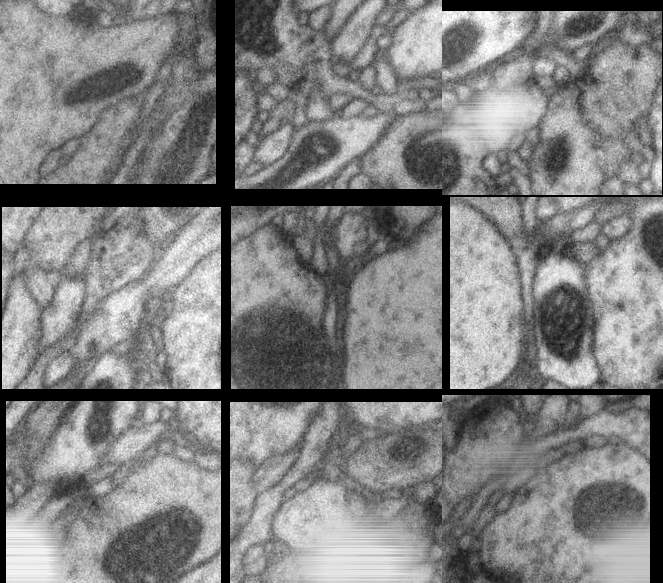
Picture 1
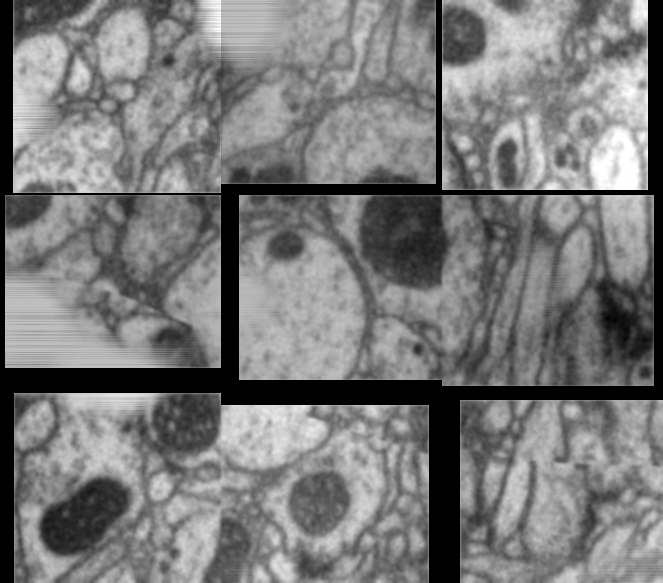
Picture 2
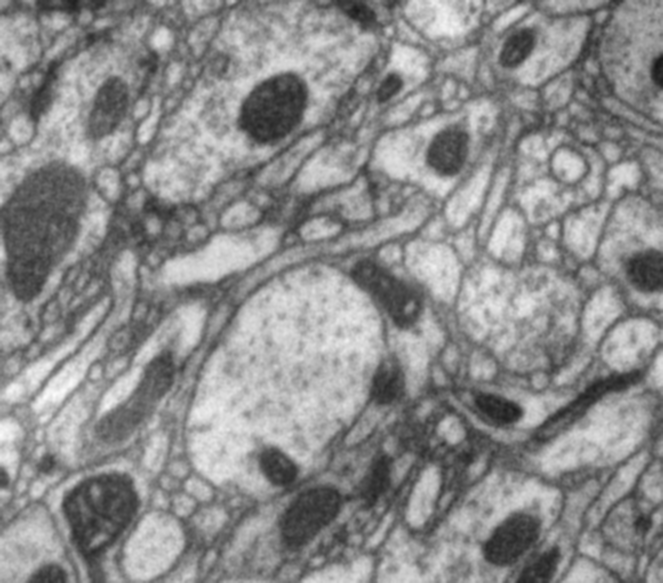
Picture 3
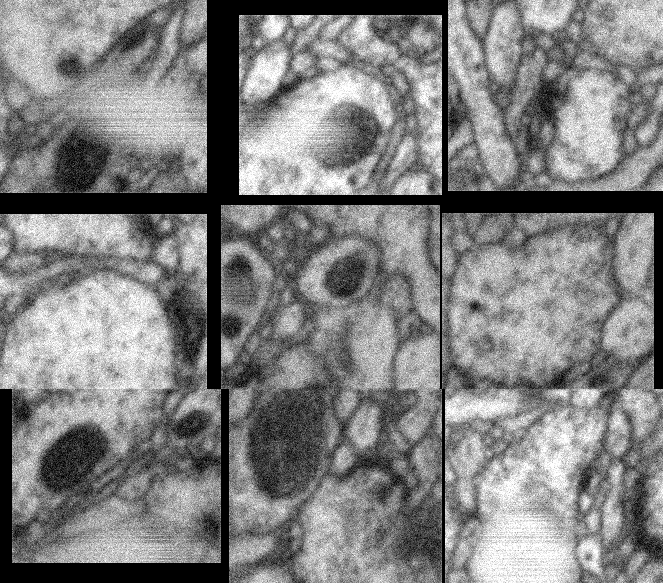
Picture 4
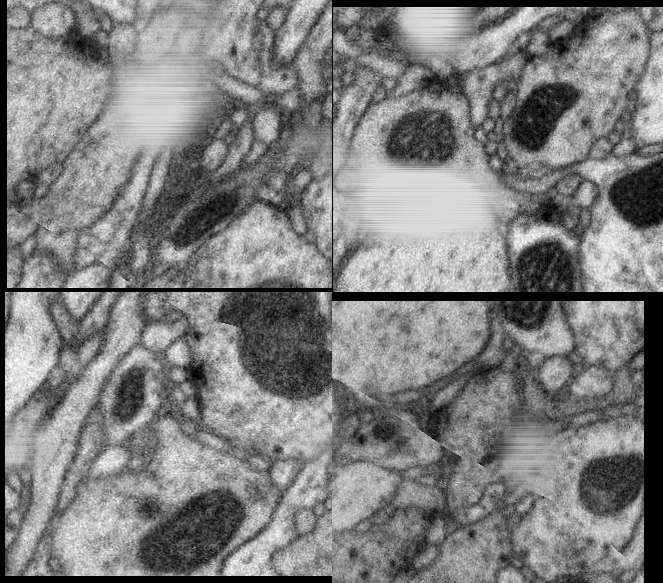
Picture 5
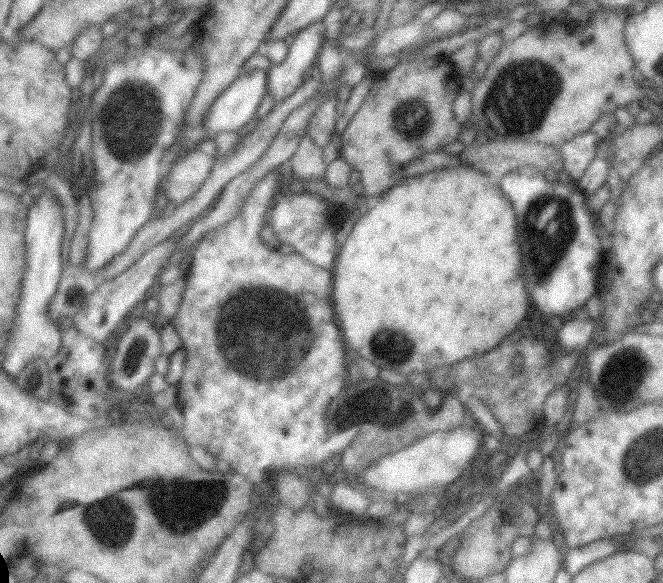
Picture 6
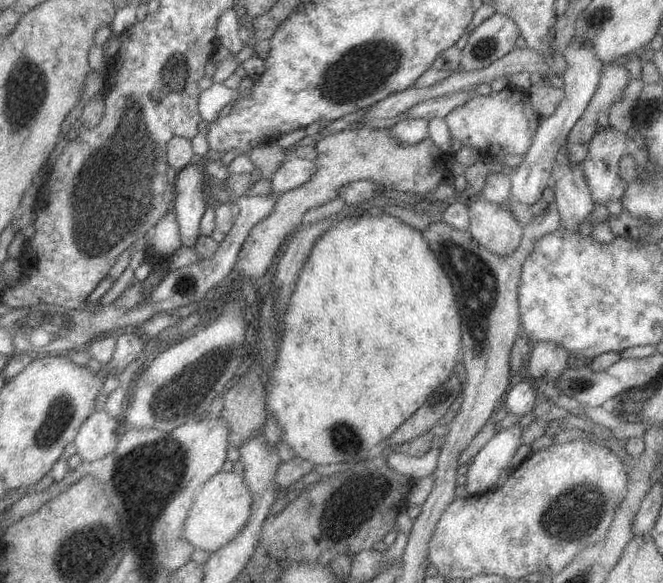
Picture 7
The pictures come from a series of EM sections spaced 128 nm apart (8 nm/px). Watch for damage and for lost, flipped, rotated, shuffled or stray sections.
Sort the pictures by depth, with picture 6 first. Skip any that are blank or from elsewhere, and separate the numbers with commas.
6, 2, 5, 1, 4, 7, 3

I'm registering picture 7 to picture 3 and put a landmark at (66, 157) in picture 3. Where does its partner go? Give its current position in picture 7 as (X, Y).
(129, 127)

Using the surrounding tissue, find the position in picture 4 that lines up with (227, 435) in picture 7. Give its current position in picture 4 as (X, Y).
(402, 303)

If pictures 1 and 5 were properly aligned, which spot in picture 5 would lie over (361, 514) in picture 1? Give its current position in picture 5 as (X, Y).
(372, 494)

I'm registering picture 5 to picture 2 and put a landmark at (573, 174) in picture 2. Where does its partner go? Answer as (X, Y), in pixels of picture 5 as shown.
(81, 346)

